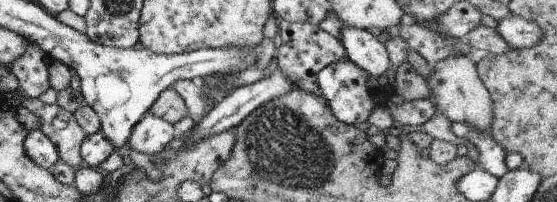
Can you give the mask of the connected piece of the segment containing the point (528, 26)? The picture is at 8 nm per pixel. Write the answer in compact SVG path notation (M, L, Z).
M518 16L499 19L494 31L512 50L531 48L541 38L540 28L534 22Z

